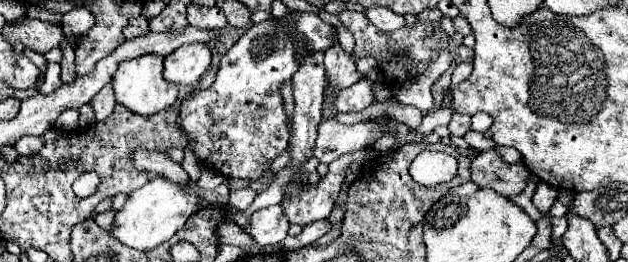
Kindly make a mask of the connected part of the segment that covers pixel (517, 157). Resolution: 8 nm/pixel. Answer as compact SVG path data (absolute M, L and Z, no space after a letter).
M496 145L495 150L498 151L502 160L506 163L514 164L521 161L521 154L512 147Z

